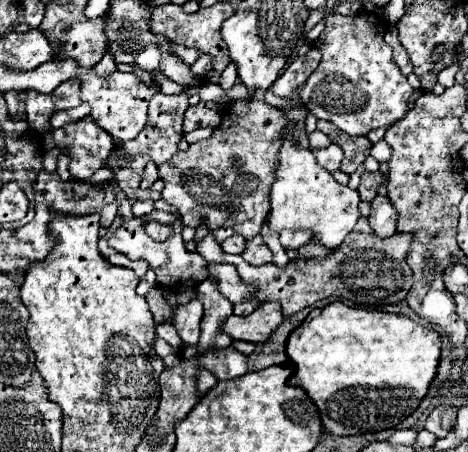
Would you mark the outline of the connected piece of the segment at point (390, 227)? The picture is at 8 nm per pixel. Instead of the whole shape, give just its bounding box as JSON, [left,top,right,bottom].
[370,196,396,238]

